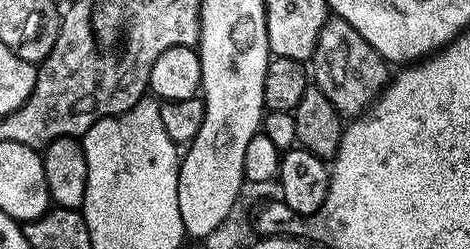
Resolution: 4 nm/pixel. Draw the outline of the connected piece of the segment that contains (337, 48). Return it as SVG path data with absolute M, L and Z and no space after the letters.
M337 16L331 17L324 24L310 68L315 87L322 90L340 116L346 120L363 115L387 87L392 76L388 62L366 42L354 26Z

